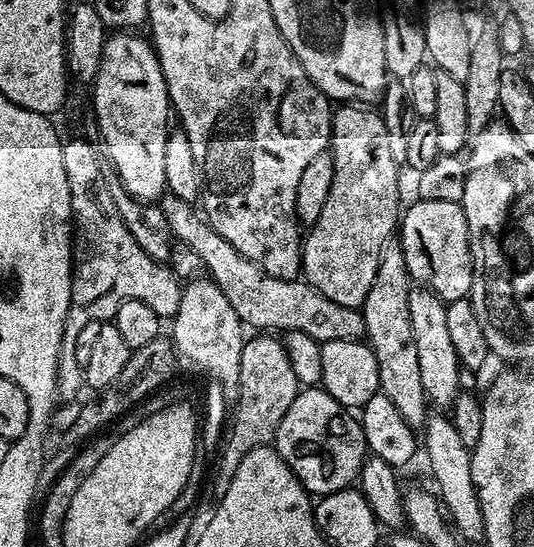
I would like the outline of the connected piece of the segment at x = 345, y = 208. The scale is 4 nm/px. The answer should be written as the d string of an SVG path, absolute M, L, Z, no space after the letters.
M342 104L333 111L328 150L334 153L334 175L322 211L305 235L301 273L328 300L358 308L376 280L380 244L392 237L400 222L400 164L392 160L381 113L362 104Z

